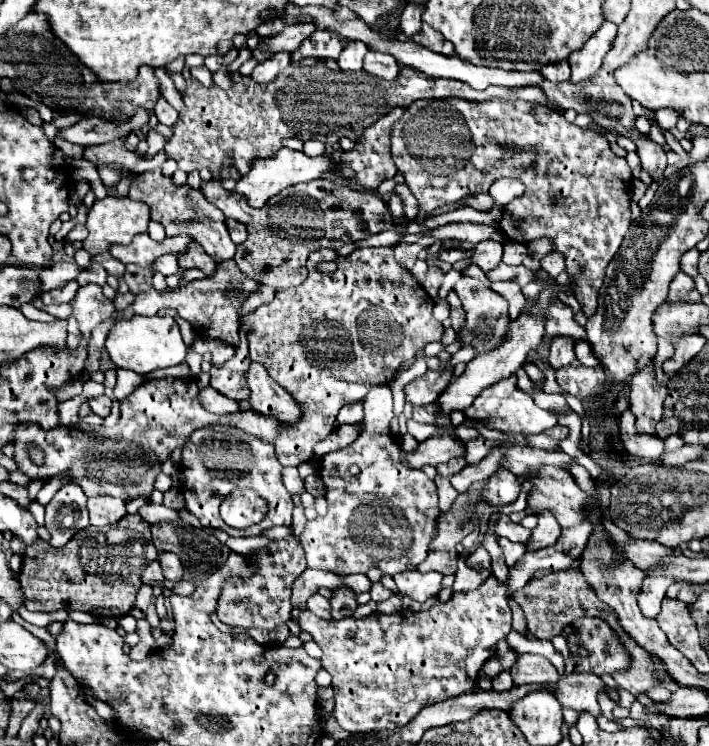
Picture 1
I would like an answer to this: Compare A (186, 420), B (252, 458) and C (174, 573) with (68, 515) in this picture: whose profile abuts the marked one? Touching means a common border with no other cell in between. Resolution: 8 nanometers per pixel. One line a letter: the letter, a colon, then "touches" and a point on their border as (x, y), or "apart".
A: touches (81, 487)
B: apart
C: apart

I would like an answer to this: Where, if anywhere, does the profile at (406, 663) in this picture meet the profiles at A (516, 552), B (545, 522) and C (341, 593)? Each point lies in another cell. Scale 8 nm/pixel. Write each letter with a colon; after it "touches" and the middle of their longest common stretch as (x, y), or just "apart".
A: touches (518, 559)
B: touches (548, 545)
C: touches (340, 619)

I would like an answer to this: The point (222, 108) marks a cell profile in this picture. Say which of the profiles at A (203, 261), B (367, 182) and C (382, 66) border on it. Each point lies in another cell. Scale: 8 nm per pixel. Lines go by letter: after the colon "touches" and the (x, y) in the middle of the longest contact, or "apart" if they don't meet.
A: apart
B: touches (378, 119)
C: touches (382, 78)

